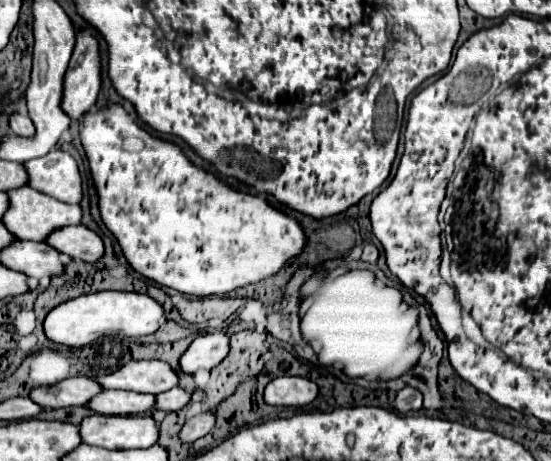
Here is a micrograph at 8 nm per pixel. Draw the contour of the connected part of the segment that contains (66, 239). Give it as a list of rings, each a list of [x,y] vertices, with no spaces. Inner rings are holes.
[[[66,226],[52,232],[46,240],[52,248],[68,254],[74,260],[82,262],[98,262],[104,258],[104,242],[96,232],[86,226]]]

